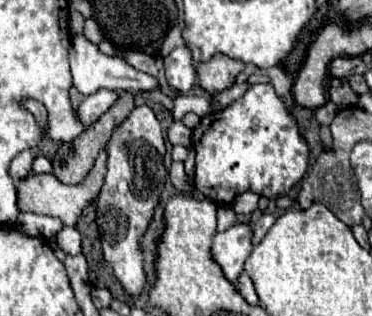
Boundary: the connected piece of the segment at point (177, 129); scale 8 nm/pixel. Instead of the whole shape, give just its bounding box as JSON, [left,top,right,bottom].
[167,122,191,144]

